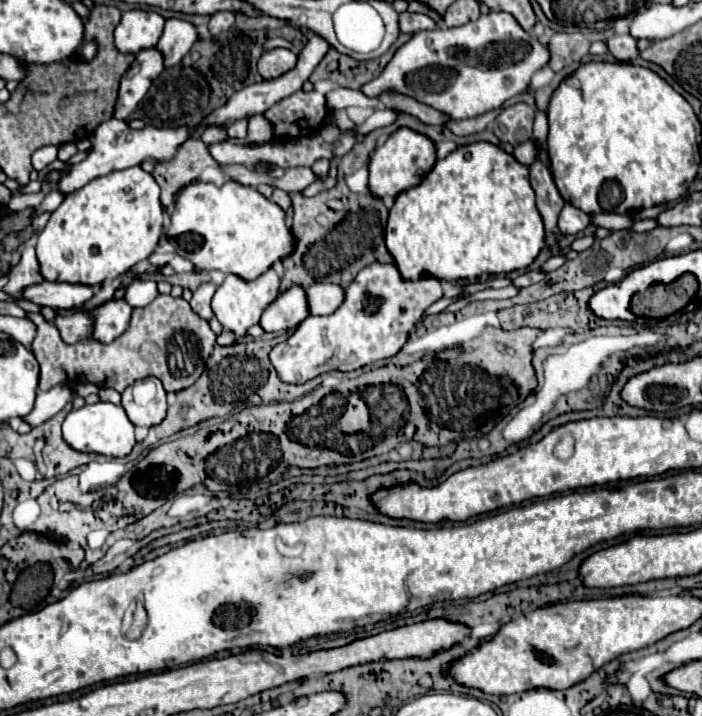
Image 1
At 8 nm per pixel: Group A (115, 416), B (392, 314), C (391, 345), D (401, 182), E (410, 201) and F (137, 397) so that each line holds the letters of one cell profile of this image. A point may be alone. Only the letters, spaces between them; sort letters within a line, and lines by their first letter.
A
B C
D
E
F

